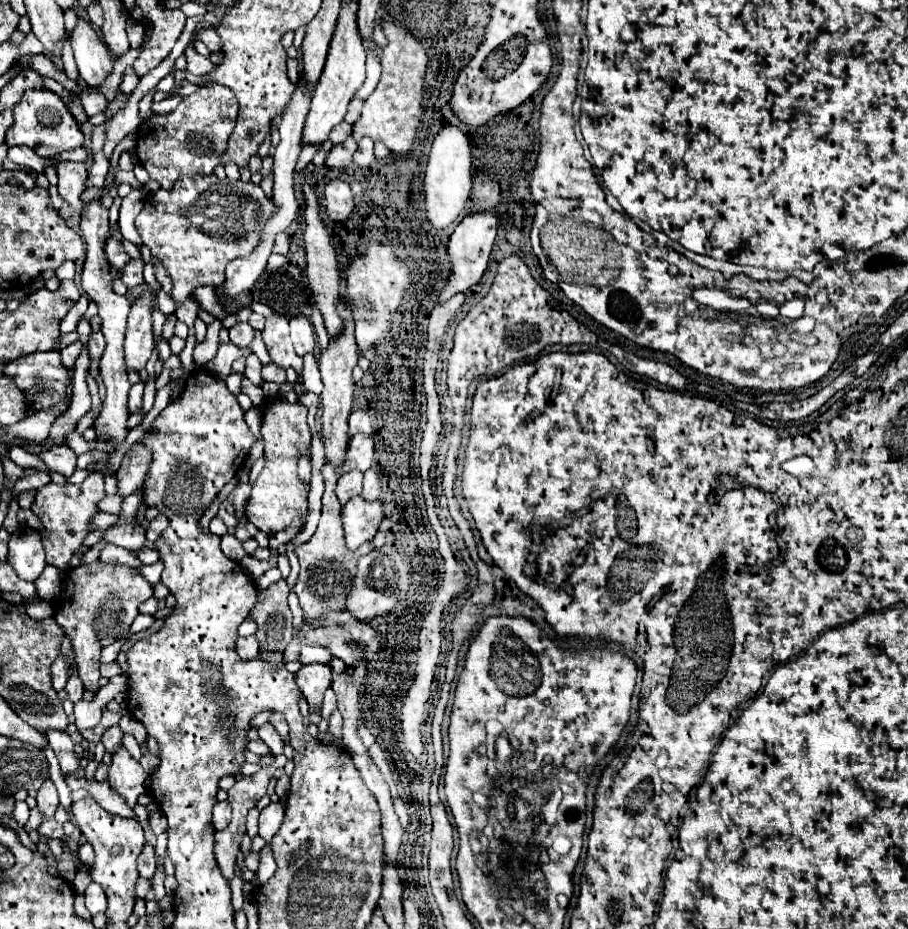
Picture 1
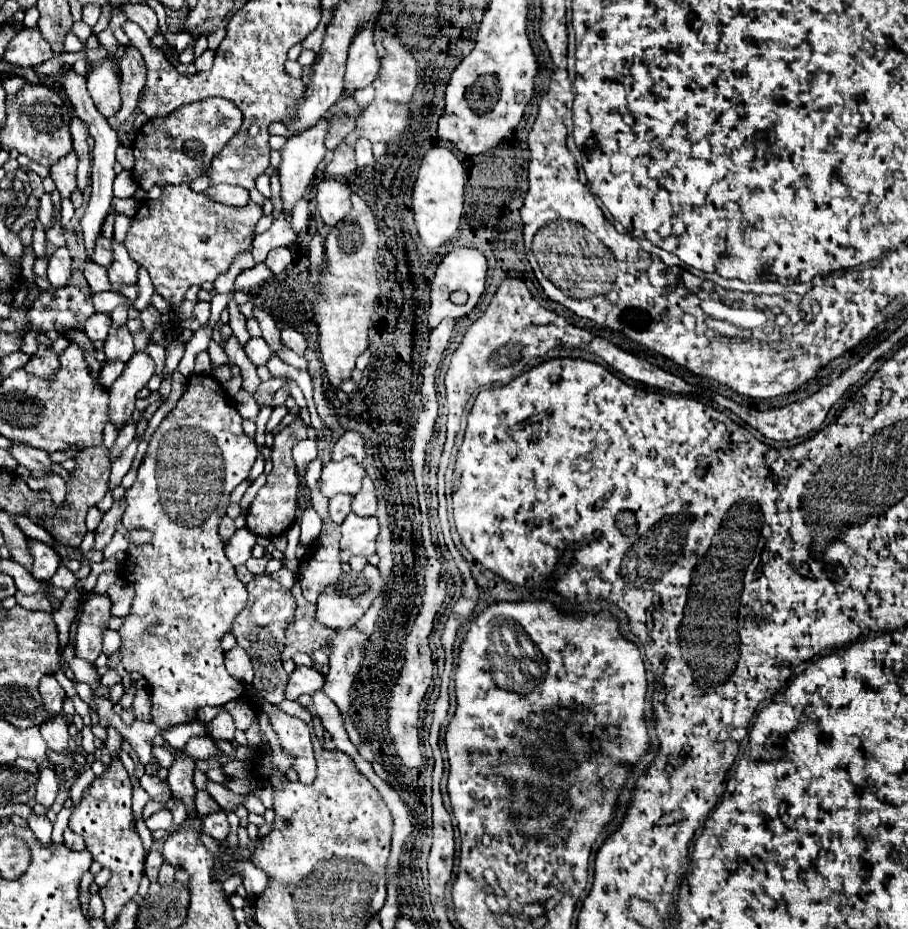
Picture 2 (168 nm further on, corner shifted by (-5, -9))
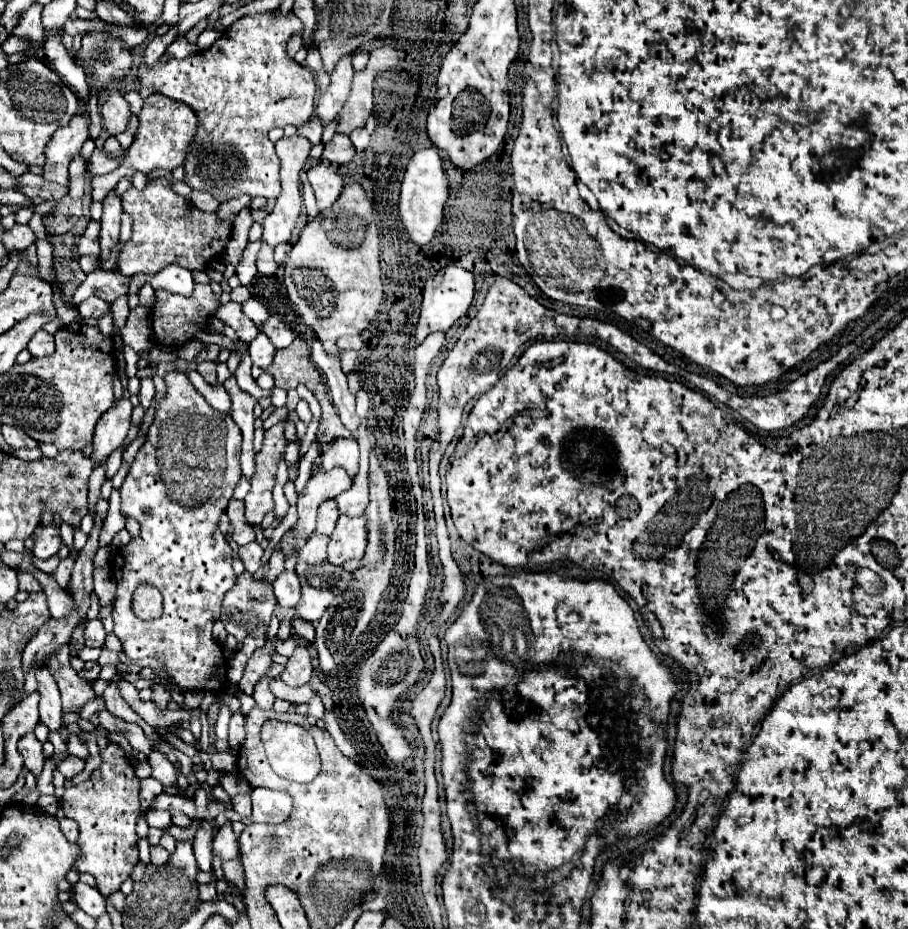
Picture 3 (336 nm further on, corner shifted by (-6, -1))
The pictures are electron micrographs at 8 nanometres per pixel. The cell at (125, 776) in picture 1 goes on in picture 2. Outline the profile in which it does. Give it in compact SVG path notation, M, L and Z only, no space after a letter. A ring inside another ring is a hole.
M109 727L105 747L107 747L107 751L111 753L111 757L113 757L113 759L119 759L119 753L121 753L121 743L123 743L123 739L119 737L119 733L117 733L117 731L113 731L113 727Z

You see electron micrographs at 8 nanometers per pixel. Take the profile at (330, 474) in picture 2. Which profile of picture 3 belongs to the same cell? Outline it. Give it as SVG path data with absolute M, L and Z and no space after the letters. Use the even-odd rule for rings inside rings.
M334 467L332 471L318 471L310 477L304 491L298 495L298 521L292 531L288 531L282 541L284 547L290 547L284 551L286 557L292 555L292 551L298 553L298 549L306 543L306 539L316 529L316 509L322 501L334 499L338 493L352 487L352 479L342 467ZM290 551L290 553L288 553Z

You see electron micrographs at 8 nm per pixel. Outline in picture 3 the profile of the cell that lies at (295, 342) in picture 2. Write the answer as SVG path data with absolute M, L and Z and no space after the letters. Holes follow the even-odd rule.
M278 317L266 319L262 325L258 325L258 331L262 331L264 335L268 335L268 339L272 341L272 345L274 345L276 349L288 347L288 345L294 341L294 337L296 337L286 323L278 321Z

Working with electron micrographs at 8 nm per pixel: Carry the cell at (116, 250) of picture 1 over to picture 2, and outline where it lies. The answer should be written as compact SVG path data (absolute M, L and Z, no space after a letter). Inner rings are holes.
M99 237L99 239L97 239L95 253L93 253L91 261L95 261L95 263L97 263L97 265L101 265L101 267L109 267L109 265L111 265L111 259L113 259L113 251L111 251L111 239Z

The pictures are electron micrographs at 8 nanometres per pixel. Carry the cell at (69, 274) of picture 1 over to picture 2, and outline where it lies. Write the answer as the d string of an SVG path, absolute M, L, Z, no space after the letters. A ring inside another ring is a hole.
M61 247L51 255L47 279L53 287L63 287L69 283L69 277L71 277L71 255L67 247Z

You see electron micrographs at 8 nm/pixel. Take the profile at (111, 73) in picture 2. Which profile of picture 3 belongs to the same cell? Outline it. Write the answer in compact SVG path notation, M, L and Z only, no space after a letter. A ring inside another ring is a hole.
M114 91L114 93L108 93L106 99L102 101L100 115L102 115L104 129L110 135L118 135L118 133L126 131L126 127L130 123L130 117L132 117L132 111L130 111L128 101L120 93Z

